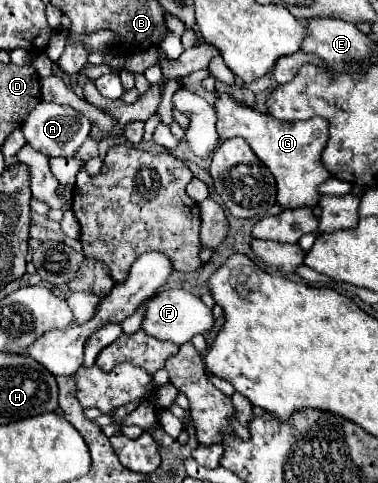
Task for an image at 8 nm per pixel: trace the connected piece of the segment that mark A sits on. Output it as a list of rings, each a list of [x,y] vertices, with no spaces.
[[[38,102],[36,108],[28,114],[28,118],[22,124],[26,142],[46,156],[74,156],[76,150],[82,146],[82,142],[88,138],[90,128],[92,124],[84,114],[76,112],[70,106],[60,106],[52,102]]]

